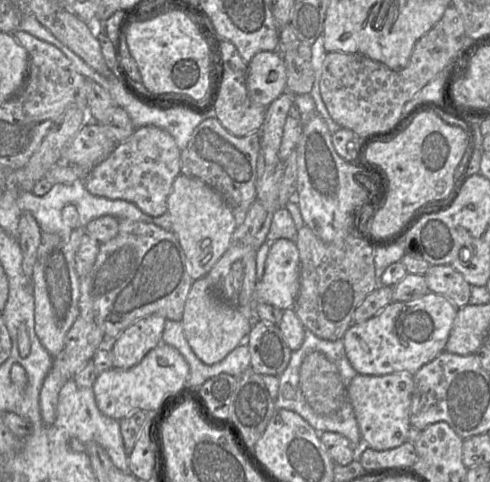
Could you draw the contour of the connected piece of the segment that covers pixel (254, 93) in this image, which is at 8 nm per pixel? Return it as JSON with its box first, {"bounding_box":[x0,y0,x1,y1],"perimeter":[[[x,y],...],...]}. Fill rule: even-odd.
{"bounding_box":[246,51,286,108],"perimeter":[[[262,51],[248,62],[246,86],[250,99],[266,108],[286,89],[284,60],[276,51]]]}

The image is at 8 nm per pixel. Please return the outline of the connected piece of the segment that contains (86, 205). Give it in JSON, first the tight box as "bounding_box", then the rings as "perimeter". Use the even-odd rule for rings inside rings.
{"bounding_box":[18,182,172,234],"perimeter":[[[82,182],[76,183],[56,183],[52,188],[43,196],[36,198],[23,196],[18,199],[18,204],[24,212],[30,212],[37,223],[39,224],[43,233],[59,234],[60,231],[66,230],[66,224],[63,222],[62,210],[66,205],[73,205],[77,211],[77,217],[72,218],[72,222],[77,222],[76,229],[84,229],[84,227],[92,220],[102,216],[113,216],[118,219],[128,219],[131,221],[150,223],[167,231],[171,231],[172,221],[168,213],[152,217],[140,210],[135,204],[124,200],[113,200],[101,196],[96,196],[88,192]]]}

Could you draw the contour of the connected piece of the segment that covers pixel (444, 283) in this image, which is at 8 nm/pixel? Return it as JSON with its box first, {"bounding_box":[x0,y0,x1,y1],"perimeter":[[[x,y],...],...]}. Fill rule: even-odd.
{"bounding_box":[424,265,472,307],"perimeter":[[[431,265],[424,274],[430,292],[447,298],[456,307],[469,305],[472,286],[448,265]]]}

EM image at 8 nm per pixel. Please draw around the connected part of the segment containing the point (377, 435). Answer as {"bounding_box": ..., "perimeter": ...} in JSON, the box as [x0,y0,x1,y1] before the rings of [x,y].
{"bounding_box":[346,372,414,451],"perimeter":[[[397,372],[386,375],[358,374],[347,388],[346,398],[353,406],[361,441],[368,448],[385,451],[407,441],[410,407],[414,387],[413,375]]]}

